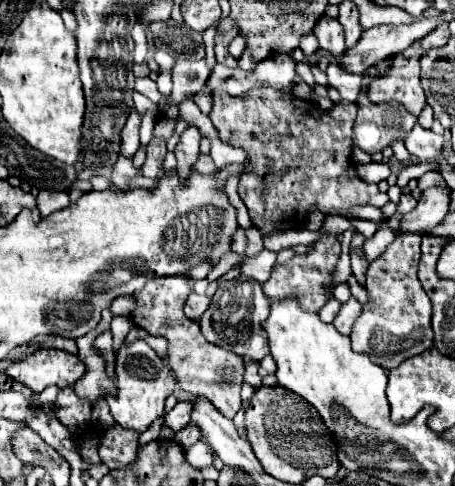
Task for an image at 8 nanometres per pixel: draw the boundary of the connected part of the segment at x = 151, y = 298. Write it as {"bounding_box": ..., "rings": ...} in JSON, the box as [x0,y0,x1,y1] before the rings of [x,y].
{"bounding_box":[132,276,244,418],"rings":[[[168,276],[168,278],[152,278],[146,282],[146,286],[134,294],[138,306],[132,312],[132,320],[136,326],[144,328],[152,336],[164,336],[168,340],[168,366],[176,374],[178,386],[190,394],[202,392],[216,410],[226,416],[234,418],[240,402],[240,388],[242,388],[242,376],[244,376],[244,360],[242,356],[236,356],[234,352],[228,352],[224,348],[216,348],[204,340],[198,322],[192,322],[184,316],[182,306],[186,298],[190,296],[192,288],[186,278],[180,276]]]}

